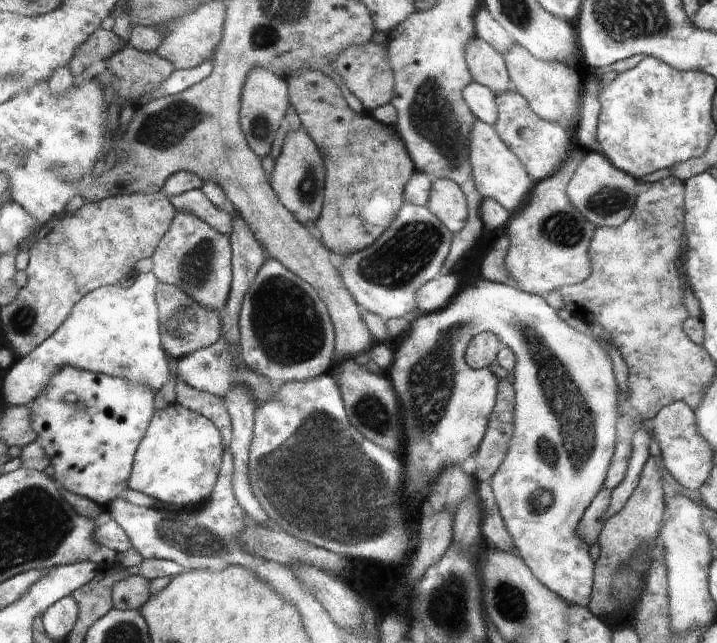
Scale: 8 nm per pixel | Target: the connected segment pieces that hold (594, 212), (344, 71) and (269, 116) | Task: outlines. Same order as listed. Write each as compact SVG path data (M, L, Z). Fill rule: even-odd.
M587 150L566 190L572 204L586 220L601 227L620 227L633 214L640 182L618 169L602 153Z
M372 40L365 45L347 48L333 62L334 71L342 77L347 89L353 92L364 106L366 113L389 103L393 96L394 80L392 66L389 64L388 48L386 44L380 45Z
M254 67L241 96L241 127L249 147L262 159L272 148L274 134L288 110L288 91L282 77L262 67Z

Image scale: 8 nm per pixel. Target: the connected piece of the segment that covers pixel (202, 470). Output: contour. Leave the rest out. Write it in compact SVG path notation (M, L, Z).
M178 401L157 411L153 417L146 438L142 441L137 452L137 460L133 468L130 481L131 488L153 496L168 504L177 504L181 507L191 507L205 503L217 487L225 458L225 440L218 425L210 417L186 408Z

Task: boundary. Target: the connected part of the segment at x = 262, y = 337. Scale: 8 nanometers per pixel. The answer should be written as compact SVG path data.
M270 258L260 267L241 304L240 354L245 366L266 378L274 389L290 381L316 379L328 373L335 358L334 329L317 289Z

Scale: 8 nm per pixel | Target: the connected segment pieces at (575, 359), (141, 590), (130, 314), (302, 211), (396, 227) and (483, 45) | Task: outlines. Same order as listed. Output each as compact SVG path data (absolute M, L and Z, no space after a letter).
M485 279L474 282L472 286L462 288L460 286L455 298L447 307L443 309L424 313L421 317L415 319L411 323L409 331L404 334L402 344L394 355L394 360L390 365L388 373L386 374L393 384L394 390L398 397L402 400L402 424L406 424L406 472L410 472L410 480L406 480L405 506L410 508L410 516L418 516L422 504L424 504L424 490L429 494L428 486L438 480L438 476L442 474L443 469L452 465L461 465L468 456L472 456L484 436L486 428L486 420L489 420L486 414L492 414L493 408L497 404L497 392L499 388L498 378L492 374L490 367L483 369L471 369L465 361L465 349L467 344L477 334L489 332L494 333L500 337L502 346L508 347L515 354L514 383L515 388L515 411L514 411L514 432L509 440L509 449L506 453L505 459L501 462L498 470L491 476L491 490L490 493L496 502L498 502L498 510L502 514L505 527L508 529L514 546L514 551L522 557L527 565L534 572L534 576L541 581L546 588L554 591L562 600L568 601L573 605L582 605L586 607L590 604L591 594L593 591L594 569L595 562L590 558L589 549L584 541L580 540L577 535L577 528L584 518L586 510L591 506L593 500L600 494L608 470L612 464L615 454L616 442L618 440L618 433L616 432L616 422L618 420L618 386L616 386L616 376L610 364L608 354L604 352L604 348L587 334L578 332L574 328L558 318L556 307L548 303L547 298L539 297L538 295L531 295L524 291L517 289L510 284L488 281Z
M140 574L130 575L118 581L113 588L116 608L122 611L141 610L156 594L150 590L150 581Z
M142 273L129 287L106 286L85 296L54 336L28 356L18 358L7 370L2 388L6 407L34 402L57 372L68 366L130 379L131 383L152 387L156 392L162 390L172 378L172 370L160 330L161 310L157 297L160 286L156 273Z
M302 126L297 131L287 130L280 155L275 159L274 170L269 180L281 203L293 213L296 220L306 228L314 230L316 219L324 210L326 164L318 144Z
M403 202L400 214L380 239L361 251L354 251L352 255L344 257L339 270L341 279L362 310L370 311L384 320L402 318L417 308L415 294L418 288L443 273L443 264L452 239L453 234L430 212L430 209Z
M476 36L466 48L466 56L473 82L486 86L496 95L516 91L504 56L493 45Z

